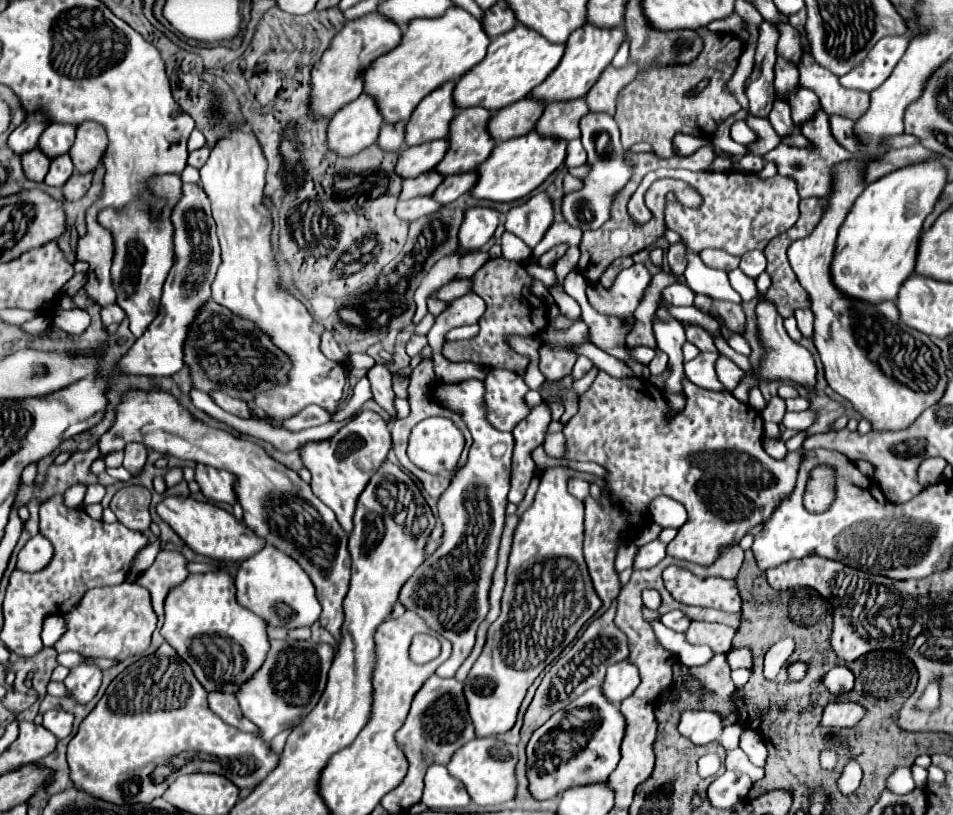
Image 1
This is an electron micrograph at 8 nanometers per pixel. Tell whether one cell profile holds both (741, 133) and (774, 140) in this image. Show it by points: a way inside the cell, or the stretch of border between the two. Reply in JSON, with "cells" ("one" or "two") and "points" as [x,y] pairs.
{"cells":"two","points":[[745,121],[748,124],[748,127],[751,127],[759,137],[759,140],[757,140],[757,142],[755,142],[755,144],[752,145],[752,147]]}

